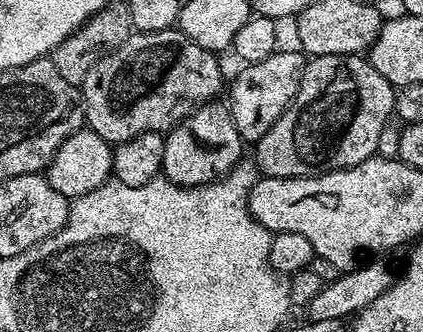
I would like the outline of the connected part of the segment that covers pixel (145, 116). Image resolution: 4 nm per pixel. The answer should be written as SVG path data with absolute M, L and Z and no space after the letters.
M176 27L150 33L134 31L118 49L100 57L79 86L85 100L85 125L110 143L130 141L144 133L164 134L180 123L182 114L173 112L183 108L185 101L189 107L196 107L216 98L213 96L221 89L221 65L217 61L218 54L199 47L199 43L191 43Z

